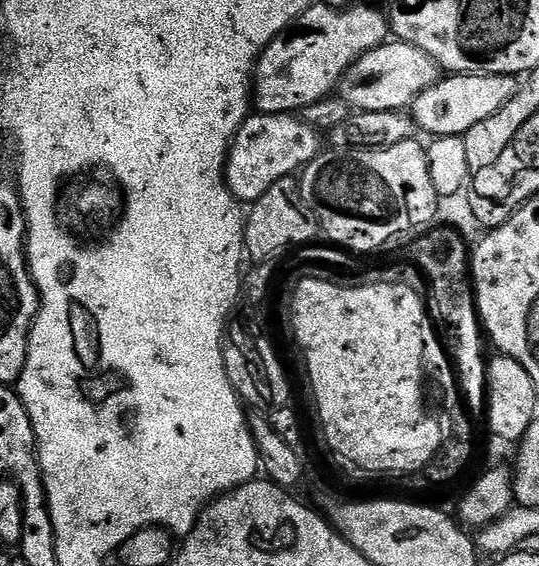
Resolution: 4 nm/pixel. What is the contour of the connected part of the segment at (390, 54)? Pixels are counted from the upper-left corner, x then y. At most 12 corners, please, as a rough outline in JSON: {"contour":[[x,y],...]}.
{"contour":[[384,42],[338,91],[356,113],[410,109],[441,78],[415,44]]}

